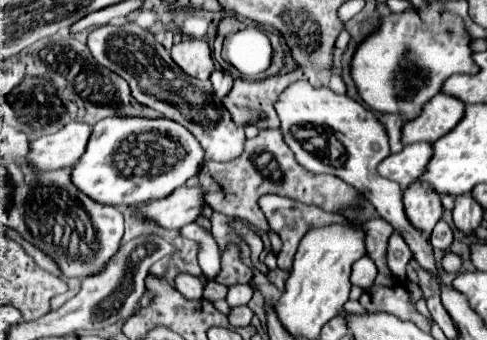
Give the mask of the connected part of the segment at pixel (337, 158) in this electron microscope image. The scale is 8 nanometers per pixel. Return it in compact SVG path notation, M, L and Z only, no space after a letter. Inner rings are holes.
M304 80L290 84L282 92L282 96L276 102L276 112L278 112L280 122L282 122L284 140L292 148L296 160L306 170L310 170L314 174L320 174L320 172L334 174L334 176L342 178L344 182L348 182L350 186L358 188L368 198L368 202L378 210L378 214L386 222L390 222L394 226L394 230L398 230L402 234L402 238L406 240L406 244L410 246L410 250L414 254L414 260L422 268L426 268L428 272L436 274L438 272L438 264L434 260L432 246L422 236L422 232L418 232L412 224L408 224L408 218L404 214L402 188L396 182L390 182L390 180L378 176L378 172L376 172L376 166L386 156L390 156L390 144L388 144L388 132L386 132L384 124L374 116L374 112L364 108L360 102L352 100L346 94L336 94L334 90L330 90L326 86L314 88L310 82L304 82ZM296 124L322 126L326 132L330 132L338 140L338 144L342 144L344 152L340 152L340 154L336 152L334 156L316 156L316 154L304 150L304 146L298 140L294 140L294 136L292 136L292 126L296 126Z

